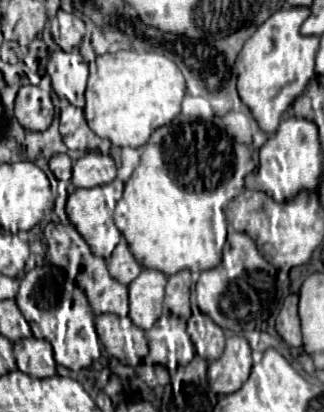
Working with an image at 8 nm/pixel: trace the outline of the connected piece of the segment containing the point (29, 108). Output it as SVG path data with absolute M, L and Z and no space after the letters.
M32 84L22 86L16 96L16 118L28 130L46 130L54 118L50 94Z

